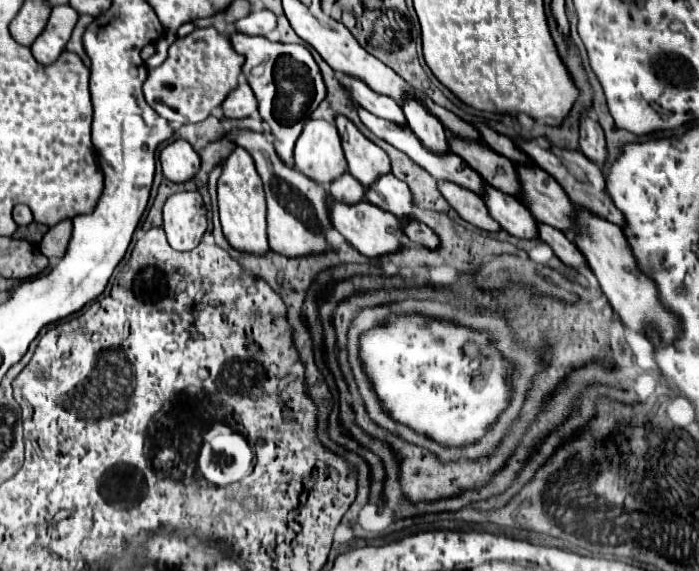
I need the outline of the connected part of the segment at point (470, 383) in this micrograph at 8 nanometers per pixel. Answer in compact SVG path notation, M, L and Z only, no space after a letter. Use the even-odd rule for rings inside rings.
M419 315L393 317L387 323L361 335L361 359L365 371L375 383L377 395L381 397L391 417L401 423L407 423L419 433L437 439L439 443L461 445L465 441L481 437L485 433L485 427L497 421L509 401L509 361L493 351L487 337L477 335L469 329L457 329L455 325L443 321L425 319Z

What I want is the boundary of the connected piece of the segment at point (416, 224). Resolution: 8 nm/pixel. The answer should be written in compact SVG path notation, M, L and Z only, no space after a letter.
M409 219L403 231L411 241L415 241L427 249L439 249L439 237L425 223L421 223L417 219Z

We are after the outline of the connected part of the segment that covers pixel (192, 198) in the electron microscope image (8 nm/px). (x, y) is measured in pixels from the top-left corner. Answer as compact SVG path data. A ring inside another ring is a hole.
M181 191L163 207L163 229L175 251L191 251L207 231L207 209L197 191Z

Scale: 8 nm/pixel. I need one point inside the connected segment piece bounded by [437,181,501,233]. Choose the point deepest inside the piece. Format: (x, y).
(470, 206)

